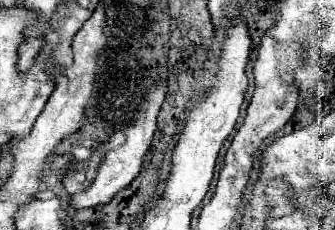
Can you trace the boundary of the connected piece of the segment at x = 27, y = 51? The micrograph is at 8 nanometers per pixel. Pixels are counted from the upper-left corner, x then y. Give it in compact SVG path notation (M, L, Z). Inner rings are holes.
M34 37L34 39L28 39L22 47L20 47L20 69L26 71L28 65L34 61L34 57L38 55L42 47L42 39L40 37Z

